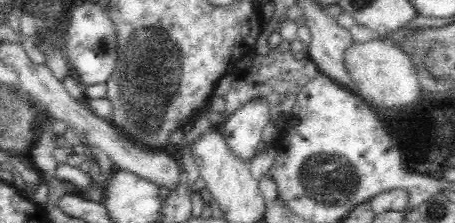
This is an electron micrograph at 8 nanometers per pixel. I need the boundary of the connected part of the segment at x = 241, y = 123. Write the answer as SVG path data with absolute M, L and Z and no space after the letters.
M251 99L241 105L231 115L226 116L219 127L231 151L248 164L258 153L261 131L270 122L268 103L262 99Z

